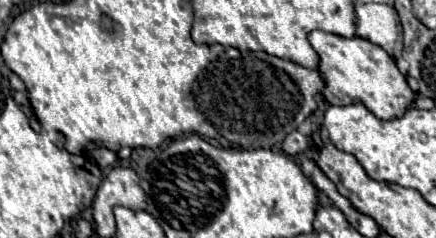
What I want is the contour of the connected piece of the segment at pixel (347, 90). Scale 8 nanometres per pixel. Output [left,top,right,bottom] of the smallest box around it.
[309,30,415,120]

